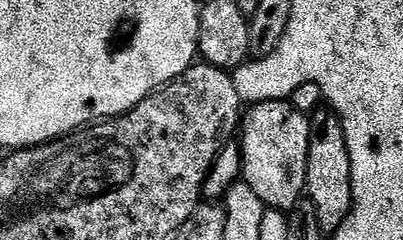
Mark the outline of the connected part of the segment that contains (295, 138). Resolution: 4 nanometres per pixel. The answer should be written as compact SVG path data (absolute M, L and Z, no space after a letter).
M287 101L258 102L251 107L244 122L244 138L239 139L240 151L244 154L243 181L265 204L265 207L292 212L301 205L308 184L308 153L312 124L309 115L298 112Z

